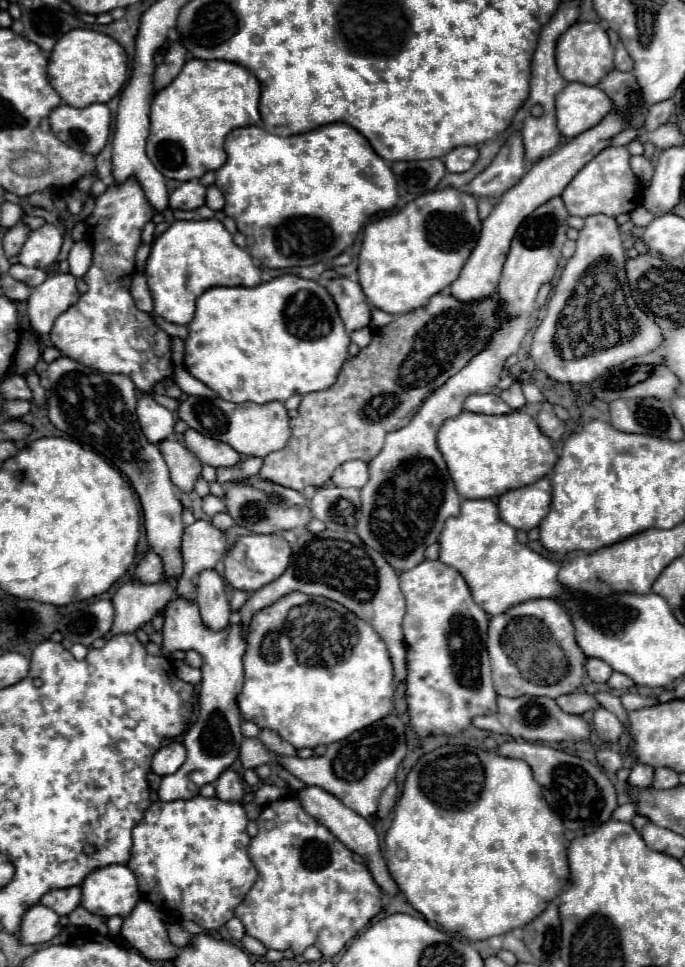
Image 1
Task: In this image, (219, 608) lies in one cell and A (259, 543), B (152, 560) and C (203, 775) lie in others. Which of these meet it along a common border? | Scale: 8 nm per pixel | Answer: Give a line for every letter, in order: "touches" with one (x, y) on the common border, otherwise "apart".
A: touches (223, 577)
B: apart
C: touches (204, 623)

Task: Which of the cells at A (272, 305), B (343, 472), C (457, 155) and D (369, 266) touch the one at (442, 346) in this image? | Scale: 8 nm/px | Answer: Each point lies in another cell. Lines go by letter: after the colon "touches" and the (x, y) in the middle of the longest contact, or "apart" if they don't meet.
A: touches (332, 383)
B: touches (349, 460)
C: apart
D: touches (424, 305)

